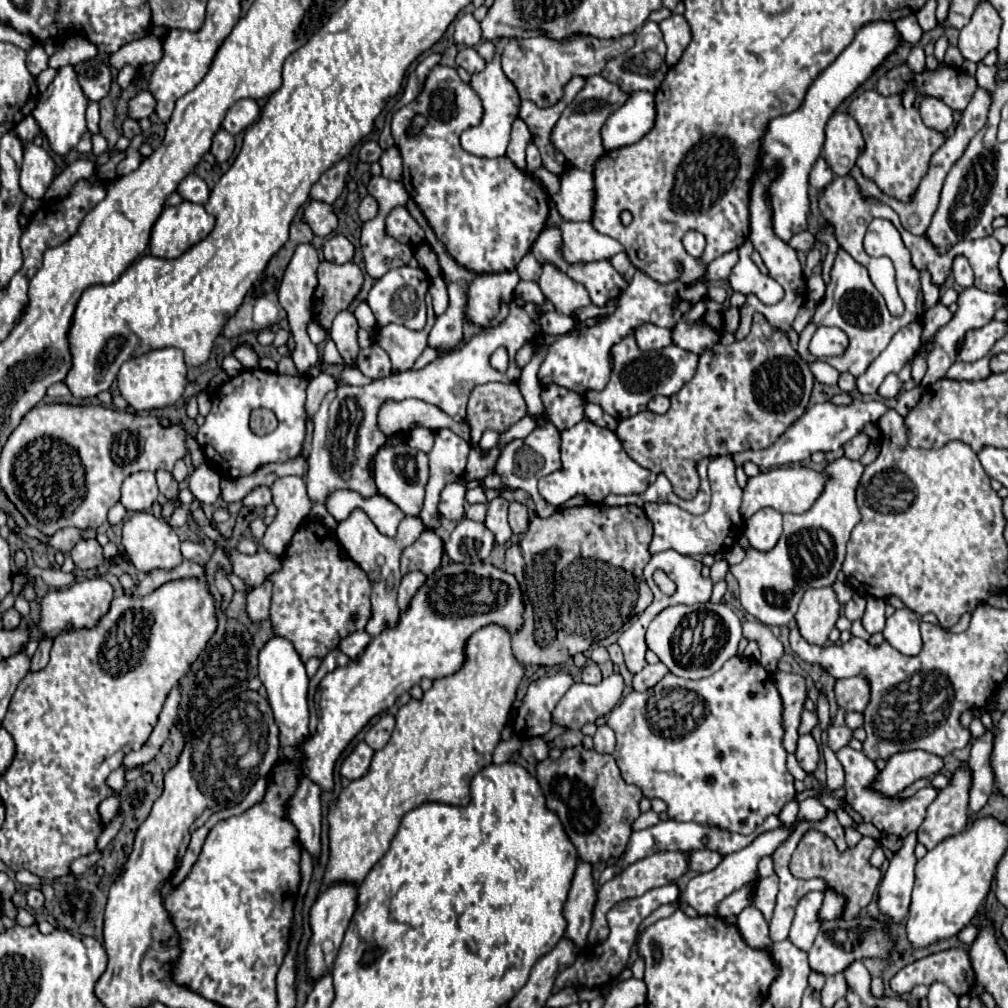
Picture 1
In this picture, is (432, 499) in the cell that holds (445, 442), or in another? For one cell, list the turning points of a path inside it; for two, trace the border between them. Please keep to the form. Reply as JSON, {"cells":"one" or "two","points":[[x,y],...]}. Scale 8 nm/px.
{"cells":"one","points":[[437,470]]}

